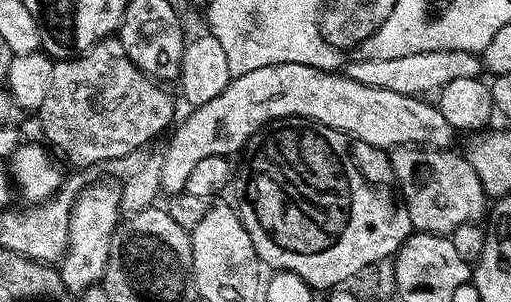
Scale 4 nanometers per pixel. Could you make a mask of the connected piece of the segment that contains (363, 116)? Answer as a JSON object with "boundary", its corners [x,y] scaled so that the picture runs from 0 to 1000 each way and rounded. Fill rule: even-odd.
{"boundary":[[[536,212],[517,225],[501,225],[495,238],[460,245],[450,262],[446,291],[407,331],[407,344],[391,344],[370,368],[372,381],[350,401],[331,447],[333,474],[315,500],[317,553],[313,556],[313,609],[317,642],[354,642],[364,626],[368,579],[382,563],[384,543],[399,530],[399,517],[458,517],[481,493],[495,444],[554,394],[571,391],[603,404],[624,404],[646,427],[663,430],[693,470],[724,477],[748,500],[765,500],[775,483],[822,483],[828,490],[881,490],[890,477],[892,437],[869,397],[855,348],[838,341],[824,321],[783,305],[759,305],[759,291],[720,291],[720,278],[705,278],[679,258],[675,242],[648,238],[611,225],[603,212]]]}

